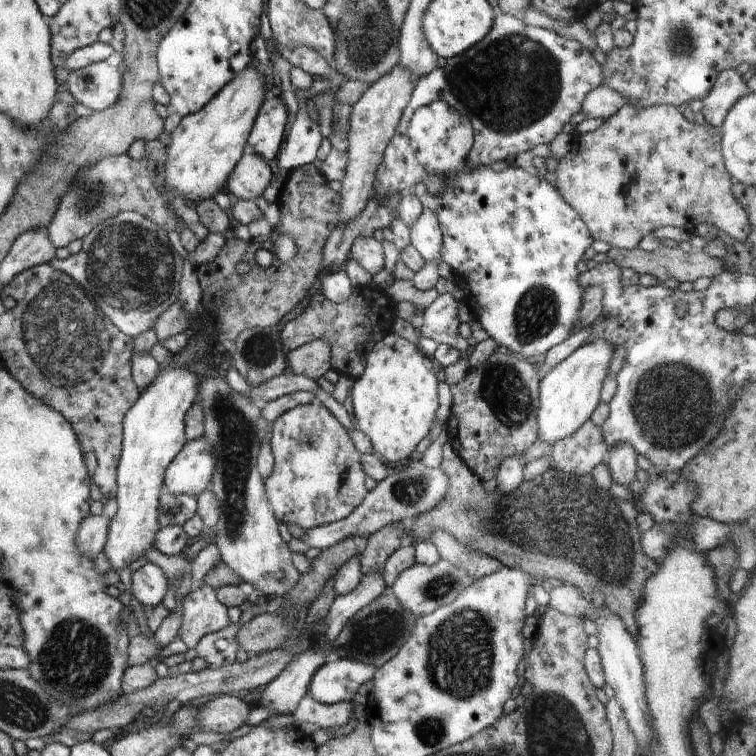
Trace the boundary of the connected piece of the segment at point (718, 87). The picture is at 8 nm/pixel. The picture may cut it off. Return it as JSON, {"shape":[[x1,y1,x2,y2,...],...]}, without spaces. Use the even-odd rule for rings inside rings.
{"shape":[[736,69,724,70,718,74,714,80,713,90,710,90,702,100,701,111,706,123,710,126,722,127,730,106,734,106,734,102,738,102,738,98,746,94,749,94,748,84]]}

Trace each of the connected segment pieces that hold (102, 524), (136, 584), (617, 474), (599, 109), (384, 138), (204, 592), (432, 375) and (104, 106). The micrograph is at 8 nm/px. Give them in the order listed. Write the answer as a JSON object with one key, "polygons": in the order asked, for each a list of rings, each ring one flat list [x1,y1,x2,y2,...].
{"polygons":[[[90,514,90,517,82,522,77,533,77,548,82,554,96,558,102,552,108,539,110,520,110,518,105,518,102,515,93,516]],[[150,563,132,574,133,594,142,604,161,604,167,590,168,580,162,570]],[[616,446,610,448,606,455,606,465,612,473,612,482,619,485,628,486,636,479,638,466,636,462,636,450,632,446]],[[602,84,594,88,582,102,582,110,586,118,605,118,613,116,622,106,630,104,622,94]],[[396,66,390,74,382,76,377,82,368,86,366,92,358,102,352,104,350,122,348,122,348,162,344,178,340,180,341,189,337,192,338,200,338,224,342,226,348,220,354,220,372,198,373,183,376,174,382,164,385,149,388,147,394,130,402,118,404,108,410,102,414,84,419,80,416,76,410,76,406,70]],[[202,585,183,598,178,636,188,649,196,649,203,637,224,630,230,624,228,608,218,602,210,586]],[[393,333,386,334,382,340,378,340,366,354,364,371,358,378,353,379,353,414,356,429,368,436,374,455,376,454,384,464,389,466,401,460,409,460,419,442,425,437,430,437,429,433,439,407,439,382,436,378,436,372,439,369,439,365,432,360,432,357,423,354,417,346]],[[106,61,70,72,67,83,76,102,96,112,108,110,122,96,121,70,110,66]]]}

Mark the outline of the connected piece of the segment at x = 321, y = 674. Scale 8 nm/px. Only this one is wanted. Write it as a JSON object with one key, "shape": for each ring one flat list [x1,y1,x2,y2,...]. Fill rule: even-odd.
{"shape":[[338,658,320,666,308,686,309,696,319,704,334,705,350,702,360,685,374,678,376,666,356,662,352,658]]}

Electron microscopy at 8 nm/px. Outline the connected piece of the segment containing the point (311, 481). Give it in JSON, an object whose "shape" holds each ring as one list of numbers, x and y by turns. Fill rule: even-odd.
{"shape":[[308,403,280,414,268,440,274,467,263,482,278,523,297,525,304,531,334,523,352,514,368,495,360,452,324,405]]}

